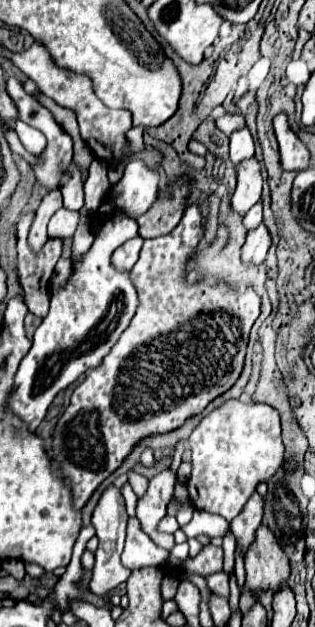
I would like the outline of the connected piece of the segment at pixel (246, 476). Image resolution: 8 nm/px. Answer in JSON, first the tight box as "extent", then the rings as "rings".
{"extent":[188,399,284,521],"rings":[[[228,399],[226,403],[216,407],[210,415],[206,415],[192,431],[188,441],[192,449],[192,475],[188,481],[188,493],[192,505],[196,509],[222,515],[226,521],[232,521],[240,513],[240,509],[244,507],[252,491],[256,491],[256,485],[260,481],[268,481],[276,473],[284,455],[278,411],[266,403],[242,403],[240,399]]]}

